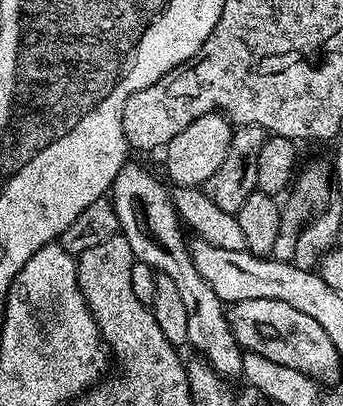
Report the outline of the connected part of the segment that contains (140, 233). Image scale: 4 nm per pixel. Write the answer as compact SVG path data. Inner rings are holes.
M129 163L117 175L117 179L111 185L109 196L113 207L117 211L119 233L129 243L135 260L145 263L151 269L154 269L156 273L169 275L169 279L173 279L173 284L177 287L178 293L181 294L181 299L185 303L185 311L189 318L187 345L190 348L195 348L194 352L198 356L204 357L213 367L213 371L217 371L221 376L228 379L234 379L234 377L236 379L242 378L244 350L240 349L237 339L231 330L228 306L219 298L217 291L213 291L213 287L209 287L209 283L205 283L205 279L197 271L197 267L191 258L191 247L188 238L183 238L185 229L171 199L168 186L163 186L145 166Z

